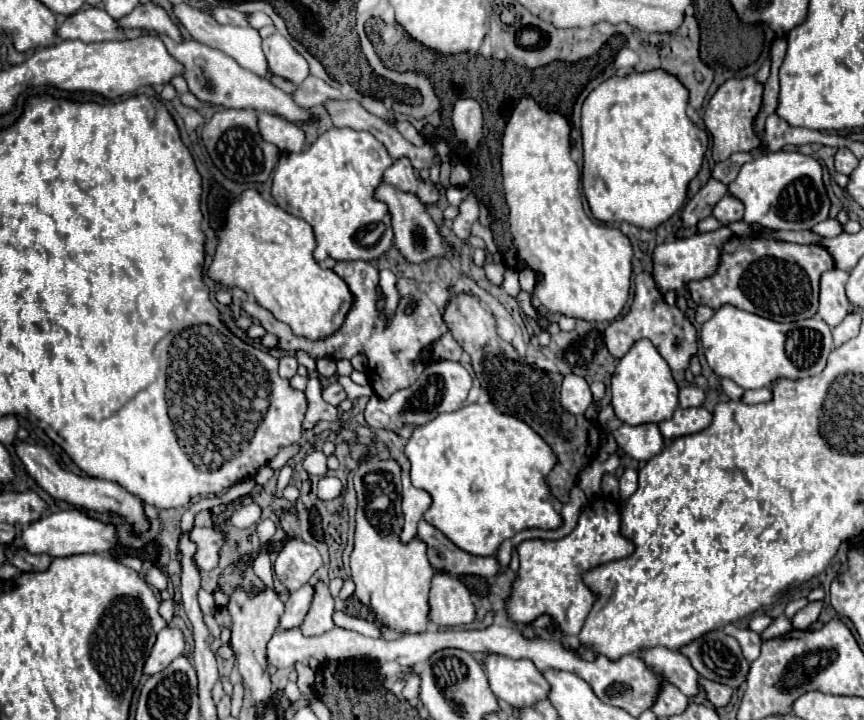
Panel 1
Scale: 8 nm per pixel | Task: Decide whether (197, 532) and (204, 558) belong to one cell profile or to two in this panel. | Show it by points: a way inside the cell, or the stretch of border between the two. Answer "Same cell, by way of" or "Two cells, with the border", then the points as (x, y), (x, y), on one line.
Same cell, by way of (206, 545)

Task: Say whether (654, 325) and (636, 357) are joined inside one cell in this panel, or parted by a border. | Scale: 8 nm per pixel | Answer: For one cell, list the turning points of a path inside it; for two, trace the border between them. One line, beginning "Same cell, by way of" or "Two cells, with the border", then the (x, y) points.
Two cells, with the border (617, 361), (624, 357), (640, 339), (649, 339), (658, 350), (658, 353), (668, 362), (674, 381), (680, 385)

